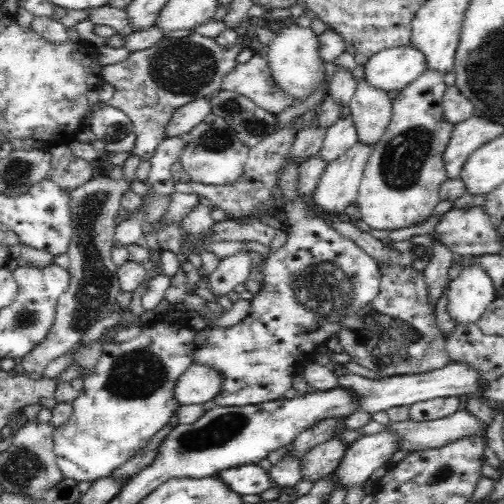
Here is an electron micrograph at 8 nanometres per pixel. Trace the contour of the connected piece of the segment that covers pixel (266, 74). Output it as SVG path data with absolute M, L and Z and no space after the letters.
M252 47L252 52L254 52L253 57L245 63L237 63L237 65L223 78L221 84L221 90L234 91L250 100L253 100L260 108L278 114L282 112L288 106L295 104L297 97L286 93L276 79L274 79L274 74L270 70L268 59L266 56L260 57Z

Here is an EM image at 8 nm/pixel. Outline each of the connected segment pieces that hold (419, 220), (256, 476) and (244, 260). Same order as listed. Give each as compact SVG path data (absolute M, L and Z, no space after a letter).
M426 70L414 82L402 89L392 100L391 121L380 140L373 146L371 155L366 161L359 191L358 208L362 222L374 230L400 230L423 224L432 216L435 207L442 201L438 194L443 182L448 179L444 163L444 152L452 136L452 122L444 117L443 94L447 86L444 74L440 70Z
M257 463L238 465L222 471L220 474L222 480L233 488L234 492L240 495L260 494L270 489L270 476Z
M243 251L221 260L218 268L208 276L215 297L226 296L238 284L246 282L252 266L250 252Z

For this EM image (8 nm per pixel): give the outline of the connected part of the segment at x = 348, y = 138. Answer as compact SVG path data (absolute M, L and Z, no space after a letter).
M351 114L346 118L340 117L331 127L326 128L325 139L319 150L320 158L324 162L332 162L346 150L350 150L356 142L356 127Z

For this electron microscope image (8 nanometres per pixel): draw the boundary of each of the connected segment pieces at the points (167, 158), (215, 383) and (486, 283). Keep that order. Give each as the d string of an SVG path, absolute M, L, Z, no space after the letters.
M166 137L150 158L150 172L147 184L155 194L172 194L175 190L175 181L170 175L172 164L179 159L186 146L182 137Z
M206 363L190 365L176 382L176 399L179 406L203 404L221 392L224 375Z
M473 265L450 282L446 310L454 322L478 322L496 298L494 284L480 265Z

